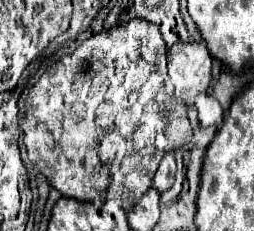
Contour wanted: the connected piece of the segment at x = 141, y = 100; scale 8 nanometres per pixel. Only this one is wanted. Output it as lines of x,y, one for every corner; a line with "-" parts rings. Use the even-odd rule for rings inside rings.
129,20
125,24
113,26
109,30
101,30
99,34
93,34
91,38
87,38
75,52
55,60
39,76
39,80
31,86
31,90
27,94
27,100
25,100
25,118
23,118
23,134
25,136
23,136
23,142
25,142
25,148
27,148
29,156
37,156
35,166
47,176
49,184
53,188
57,188
63,196
71,196
71,198
77,198
77,200
83,200
83,202
93,202
93,200
107,198
109,190
115,188
117,190
117,198
121,200
121,204
125,208
133,208
135,202
145,194
145,190
151,188
151,180
155,176
155,170
157,170
163,154
171,152
171,150
177,150
177,148
185,146
191,140
193,131
191,124
189,124
187,112
193,102
191,104
183,104
183,98
177,94
175,86
171,84
171,76
167,76
167,67
169,75
169,64
167,64
165,58
167,58
167,48
165,48
165,42
161,38
161,32
157,30
157,24
151,24
147,20
-
129,156
139,156
139,162
123,162

